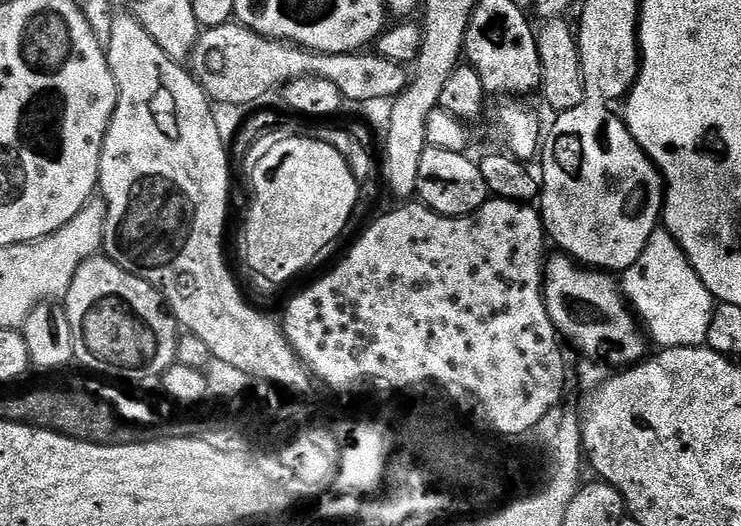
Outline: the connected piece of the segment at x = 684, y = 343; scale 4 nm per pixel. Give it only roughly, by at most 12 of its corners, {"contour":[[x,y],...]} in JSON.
{"contour":[[666,230],[622,291],[661,349],[707,345],[712,292]]}

